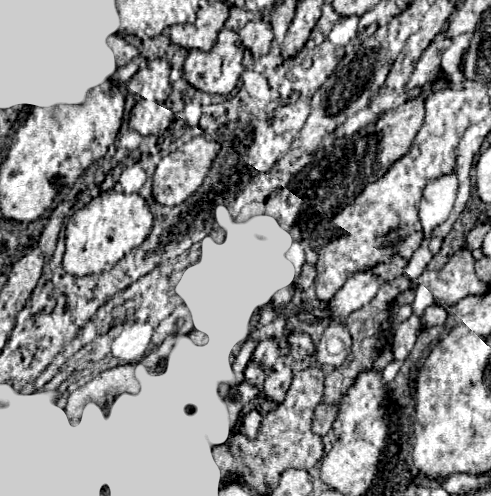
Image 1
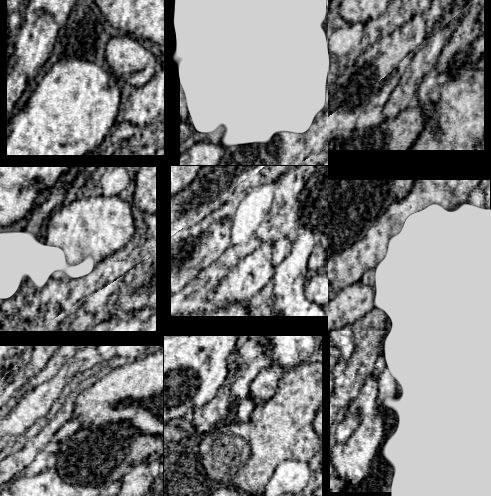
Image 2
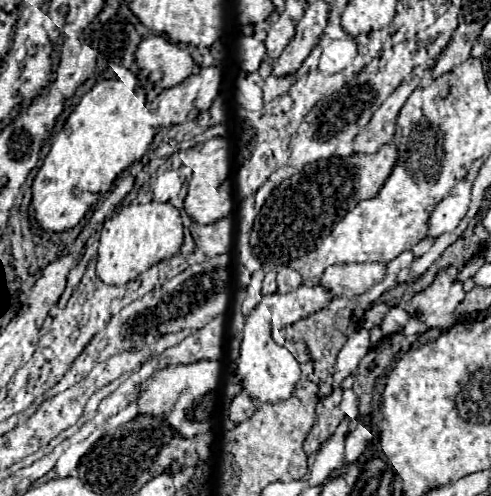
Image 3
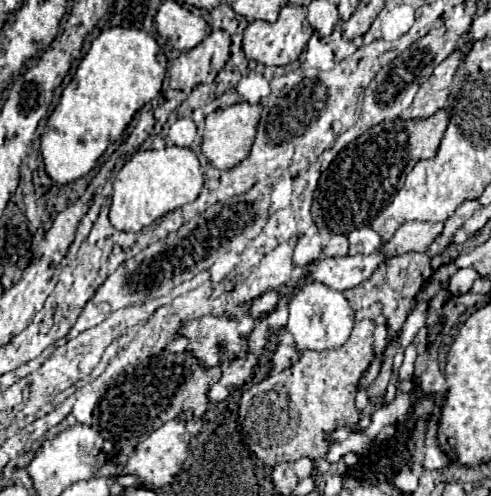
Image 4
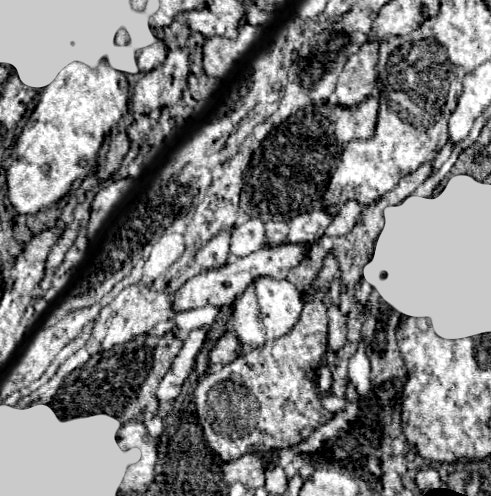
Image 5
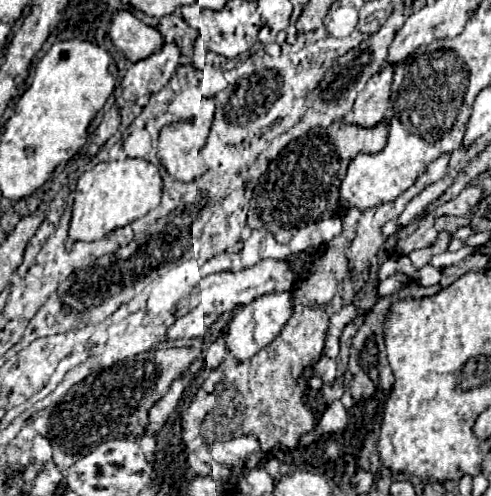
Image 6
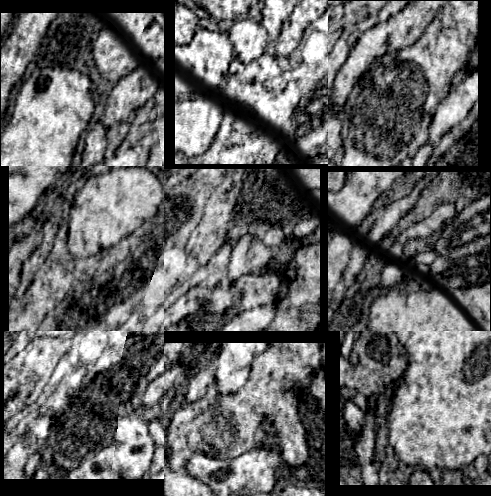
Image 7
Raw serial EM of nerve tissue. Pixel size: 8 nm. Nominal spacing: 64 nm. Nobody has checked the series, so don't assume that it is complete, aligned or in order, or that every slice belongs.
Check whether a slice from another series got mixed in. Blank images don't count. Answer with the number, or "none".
none

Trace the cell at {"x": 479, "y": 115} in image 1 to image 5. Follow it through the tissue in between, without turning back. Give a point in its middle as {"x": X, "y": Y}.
{"x": 421, "y": 76}

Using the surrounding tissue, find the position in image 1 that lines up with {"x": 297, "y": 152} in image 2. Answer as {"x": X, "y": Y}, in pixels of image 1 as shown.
{"x": 274, "y": 132}

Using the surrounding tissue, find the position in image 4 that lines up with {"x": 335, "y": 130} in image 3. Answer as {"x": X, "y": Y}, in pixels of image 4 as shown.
{"x": 399, "y": 91}

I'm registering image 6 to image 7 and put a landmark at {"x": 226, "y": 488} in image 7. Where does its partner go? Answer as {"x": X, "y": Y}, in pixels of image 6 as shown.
{"x": 227, "y": 464}

